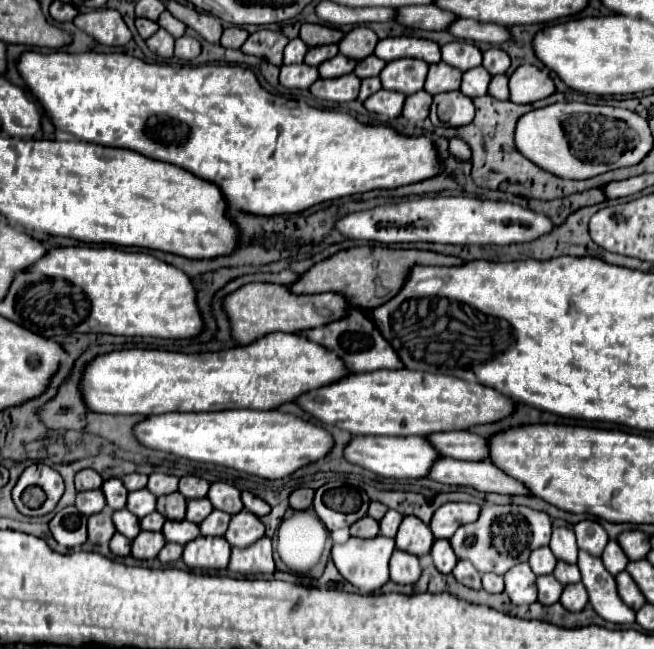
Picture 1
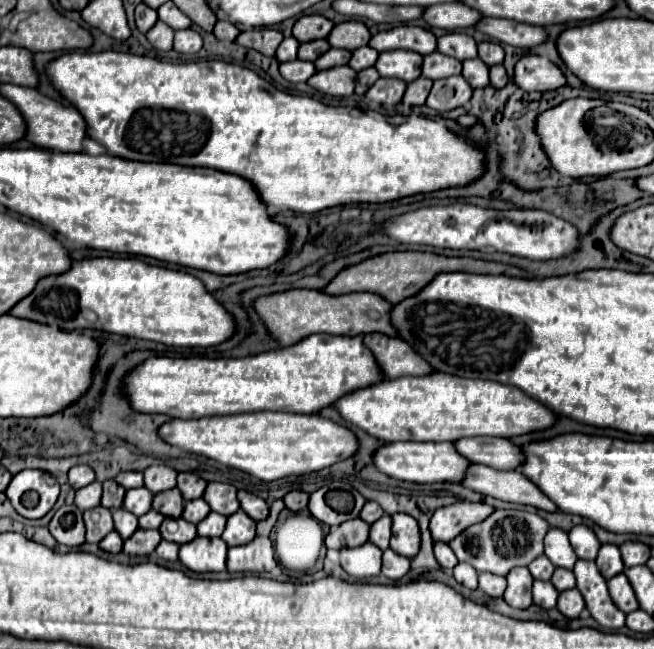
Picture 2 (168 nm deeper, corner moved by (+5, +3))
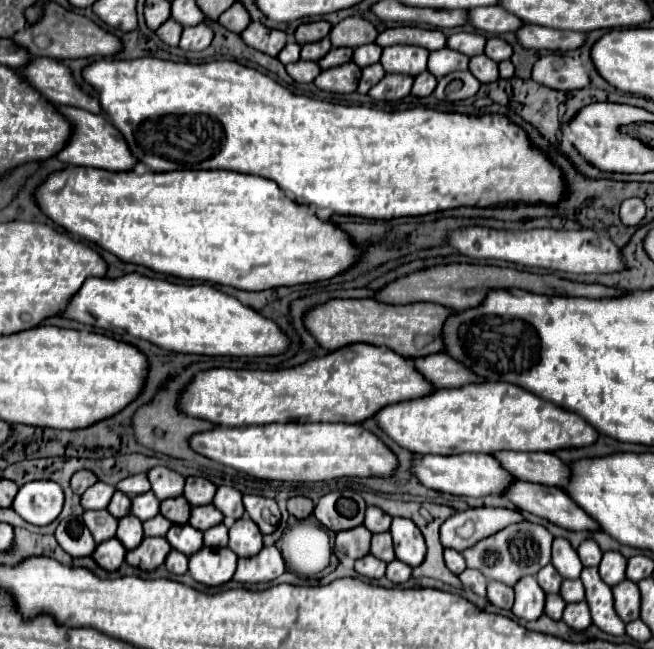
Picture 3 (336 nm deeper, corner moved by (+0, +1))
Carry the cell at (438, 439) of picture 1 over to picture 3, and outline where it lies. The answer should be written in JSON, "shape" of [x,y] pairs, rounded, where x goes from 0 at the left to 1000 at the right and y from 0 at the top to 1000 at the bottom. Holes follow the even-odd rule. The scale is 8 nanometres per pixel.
{"shape":[[[755,698],[755,704],[765,710],[765,716],[783,729],[786,738],[813,741],[826,747],[847,747],[859,750],[865,747],[872,735],[872,723],[865,713],[859,713],[844,698]]]}

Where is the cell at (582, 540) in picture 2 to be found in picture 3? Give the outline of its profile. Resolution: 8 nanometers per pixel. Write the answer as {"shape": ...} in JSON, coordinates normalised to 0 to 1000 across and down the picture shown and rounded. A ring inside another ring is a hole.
{"shape":[[[908,831],[890,834],[884,843],[884,855],[887,855],[893,874],[911,874],[911,871],[917,871],[917,861],[920,861],[920,849]]]}

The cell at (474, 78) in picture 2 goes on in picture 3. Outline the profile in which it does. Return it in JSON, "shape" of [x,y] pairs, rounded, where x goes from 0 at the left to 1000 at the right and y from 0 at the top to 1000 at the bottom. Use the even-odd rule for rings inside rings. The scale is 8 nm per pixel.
{"shape":[[[743,85],[722,88],[716,106],[719,106],[719,112],[725,112],[725,119],[731,119],[734,128],[752,128],[761,122],[761,97],[755,97]]]}

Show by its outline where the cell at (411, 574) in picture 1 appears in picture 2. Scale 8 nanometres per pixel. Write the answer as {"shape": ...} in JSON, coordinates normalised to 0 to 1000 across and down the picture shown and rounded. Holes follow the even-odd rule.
{"shape":[[[592,846],[586,852],[586,874],[583,874],[583,883],[601,895],[613,892],[619,883],[625,880],[625,861],[607,855],[604,849]]]}

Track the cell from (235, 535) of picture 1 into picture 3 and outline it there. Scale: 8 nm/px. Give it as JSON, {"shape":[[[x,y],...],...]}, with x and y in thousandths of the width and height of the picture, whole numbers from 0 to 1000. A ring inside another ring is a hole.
{"shape":[[[370,797],[355,806],[352,812],[352,834],[349,843],[364,855],[364,858],[385,858],[401,846],[401,821],[382,797]]]}

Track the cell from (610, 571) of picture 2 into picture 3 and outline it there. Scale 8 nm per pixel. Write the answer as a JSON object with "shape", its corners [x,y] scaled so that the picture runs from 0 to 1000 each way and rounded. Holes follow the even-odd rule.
{"shape":[[[927,849],[917,867],[917,889],[933,904],[945,901],[957,889],[957,858],[945,849]]]}

